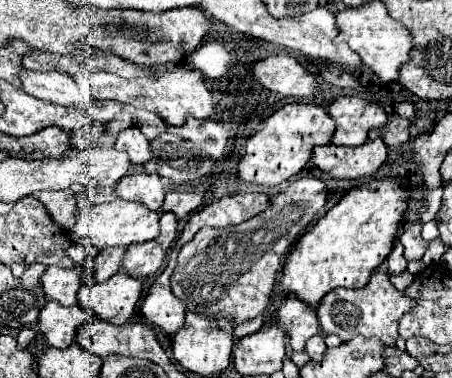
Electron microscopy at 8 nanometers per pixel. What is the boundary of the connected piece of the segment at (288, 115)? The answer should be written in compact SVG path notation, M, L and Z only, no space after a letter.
M286 104L284 108L276 110L270 118L264 120L262 130L258 130L252 138L248 138L246 154L238 164L238 176L244 182L256 182L262 186L274 186L286 182L290 176L298 174L308 164L308 160L312 158L312 148L316 144L328 144L332 140L332 134L334 134L334 120L324 104Z

